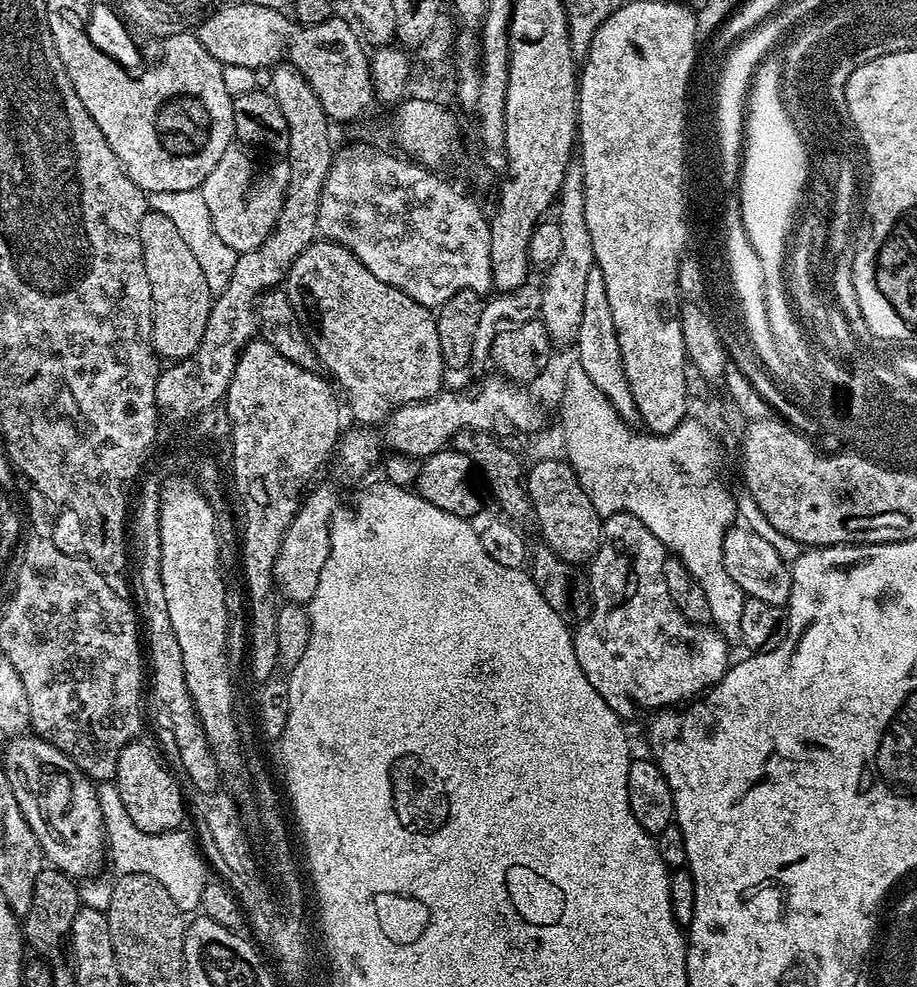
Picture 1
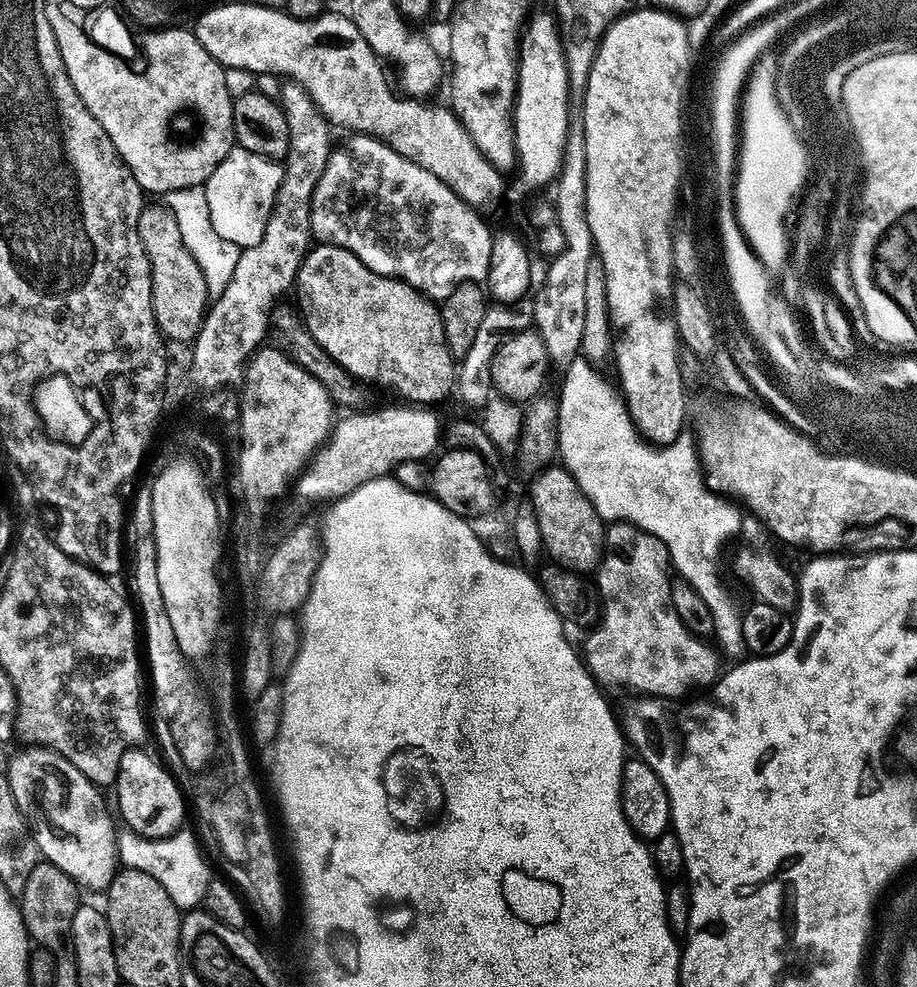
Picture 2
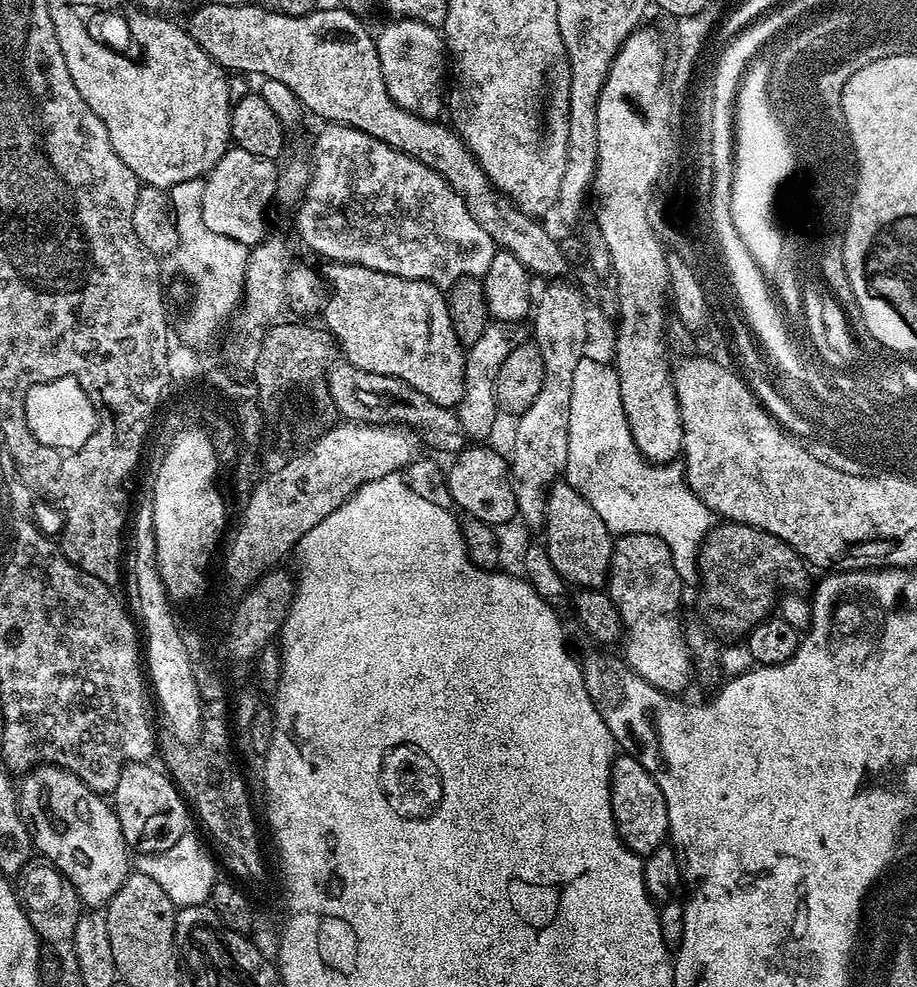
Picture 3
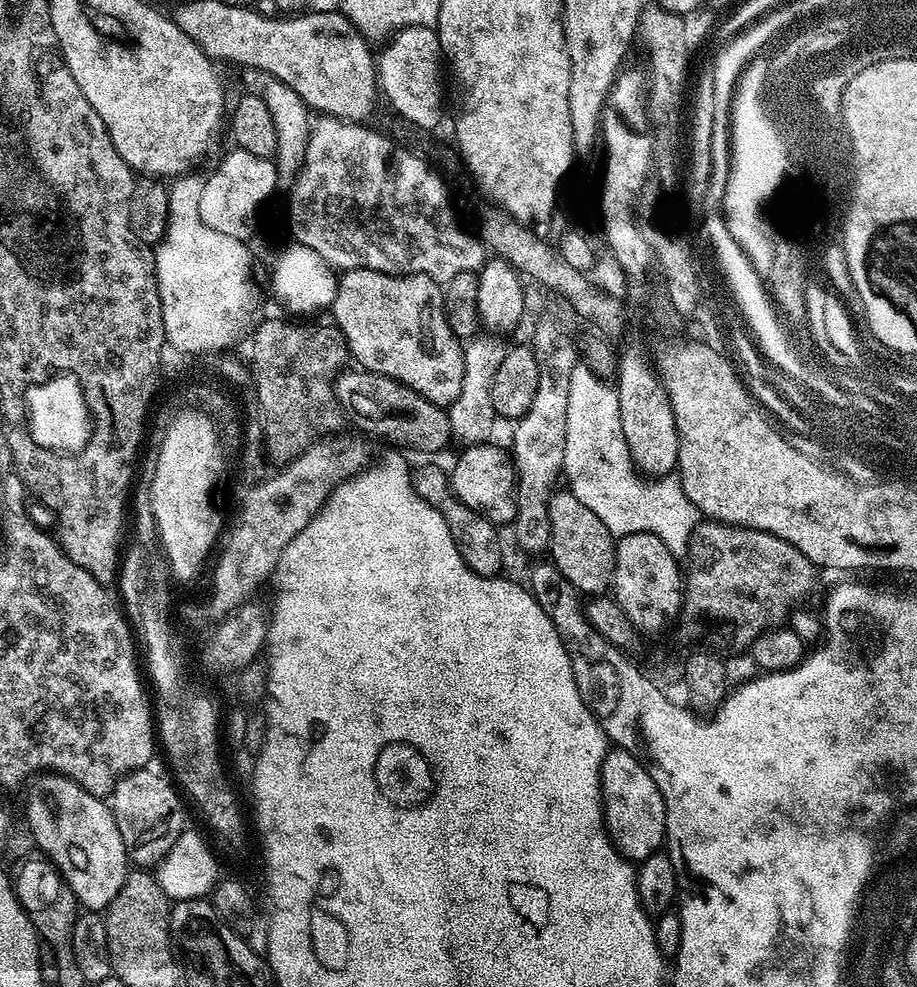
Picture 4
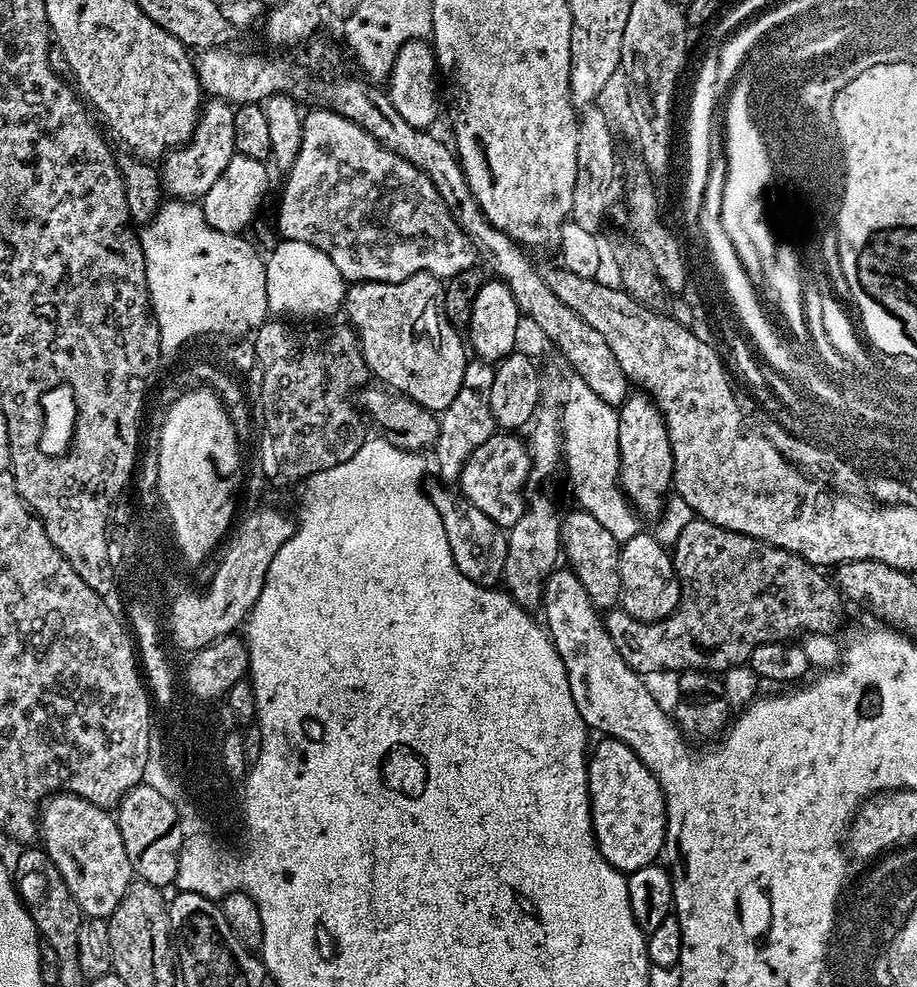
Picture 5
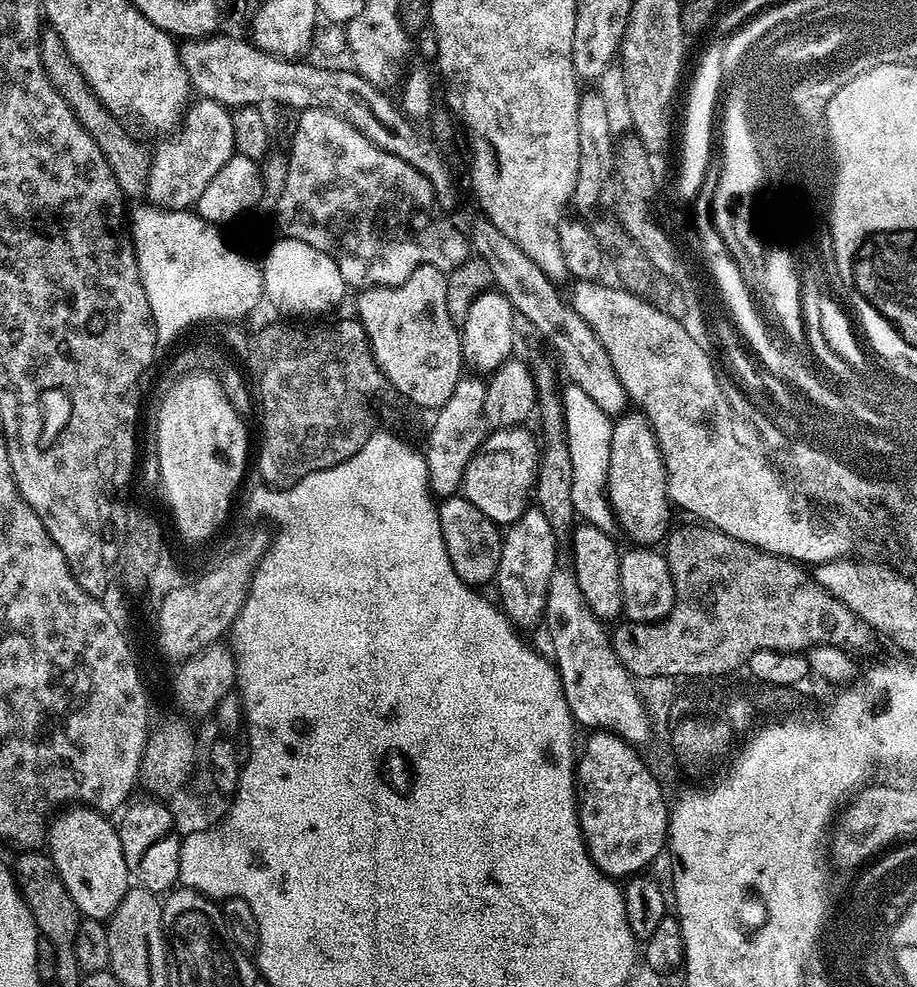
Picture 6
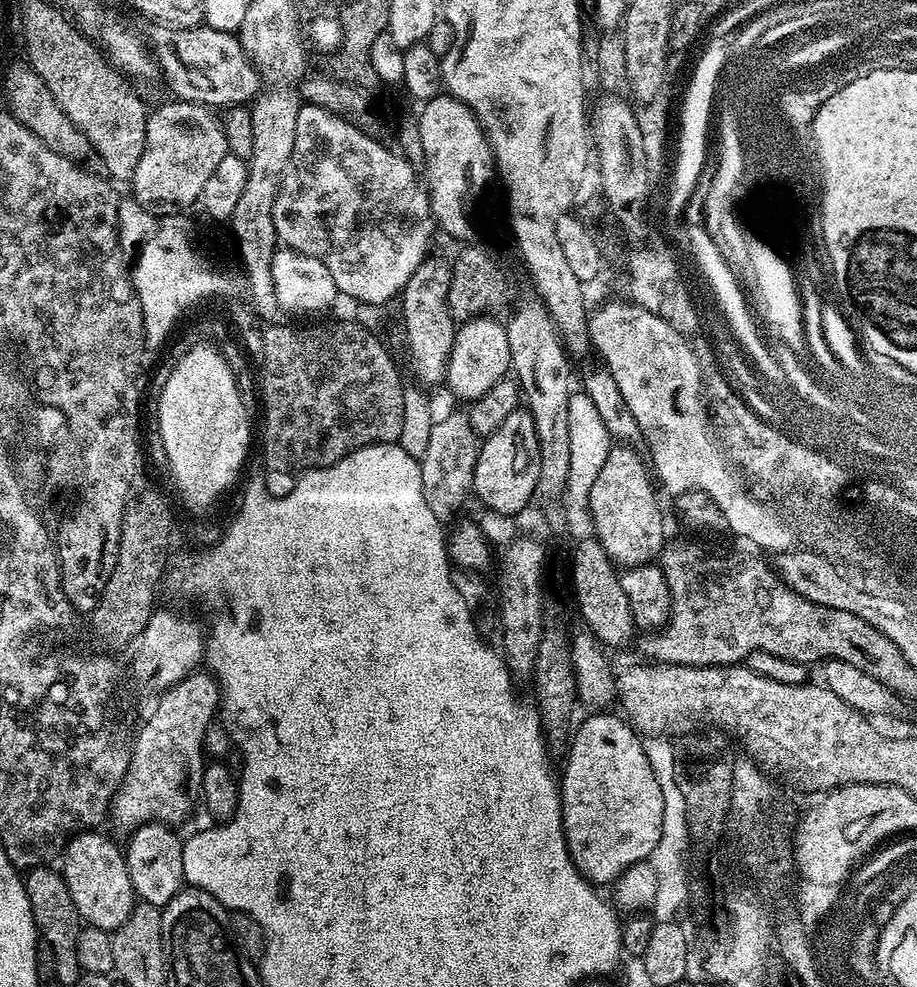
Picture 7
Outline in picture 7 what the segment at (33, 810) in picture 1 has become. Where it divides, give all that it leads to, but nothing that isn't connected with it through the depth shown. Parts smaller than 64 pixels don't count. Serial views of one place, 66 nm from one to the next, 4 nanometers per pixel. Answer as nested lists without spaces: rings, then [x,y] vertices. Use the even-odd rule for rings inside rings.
[[[100,830],[77,831],[67,841],[62,852],[62,875],[70,890],[70,898],[81,917],[93,928],[114,930],[122,926],[122,922],[126,922],[126,918],[132,913],[134,893],[128,873],[128,861],[121,845],[119,848],[110,837],[96,831]]]

